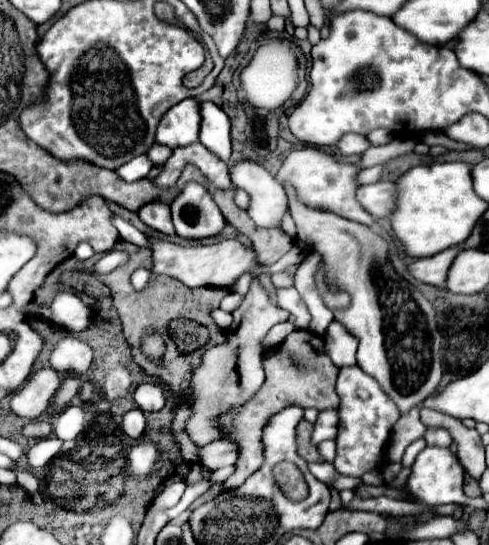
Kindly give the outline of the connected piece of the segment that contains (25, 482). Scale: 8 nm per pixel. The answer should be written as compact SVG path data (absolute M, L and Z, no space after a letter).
M16 471L16 477L18 477L18 485L24 487L30 495L34 495L38 491L38 479L28 473L28 471Z

